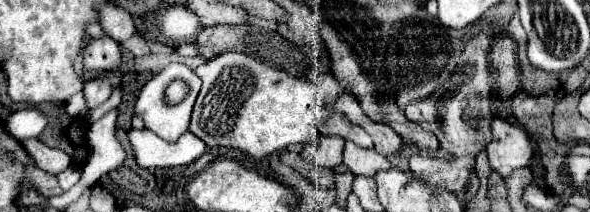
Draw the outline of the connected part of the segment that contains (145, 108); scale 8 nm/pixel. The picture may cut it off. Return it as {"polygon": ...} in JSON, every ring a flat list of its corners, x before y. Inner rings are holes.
{"polygon":[[171,63,171,65,167,65,161,73,157,73,157,75,141,89,141,95,139,95,137,103,135,103,135,115,143,119,143,123,145,123,147,129,151,129,153,133,157,133,161,139,173,143,173,141,177,141,177,139,187,131,187,127,189,127,191,109,193,109,193,103,195,103,195,99,197,99,199,89,201,89,201,81,199,81,199,77,197,77,189,67,185,67,183,63],[177,79,181,79,181,81,185,81,185,83,189,85,189,93,187,93,187,97,185,97,181,103,177,103,177,105,167,105,167,103,165,103,165,89,167,89,167,85,169,85,171,81,177,81]]}

